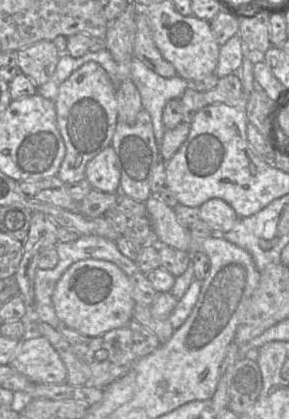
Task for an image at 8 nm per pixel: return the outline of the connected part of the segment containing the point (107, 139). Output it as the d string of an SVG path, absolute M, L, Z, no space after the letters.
M88 62L59 86L53 102L57 126L66 150L56 177L63 183L85 179L87 163L111 146L118 121L115 85L103 67L96 62Z

